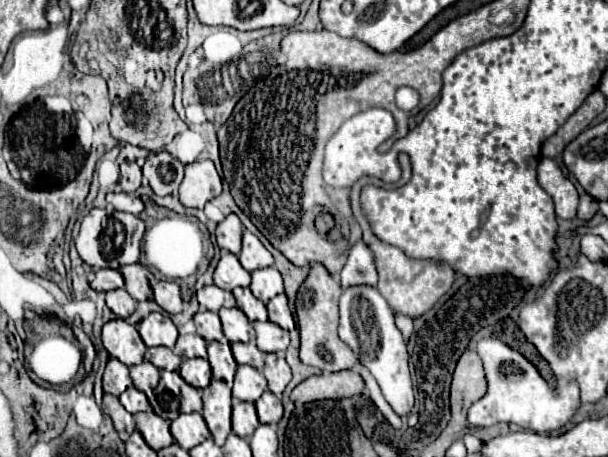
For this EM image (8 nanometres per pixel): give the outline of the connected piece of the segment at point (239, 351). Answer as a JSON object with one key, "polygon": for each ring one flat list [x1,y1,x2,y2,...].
{"polygon":[[234,342,232,344,232,354,234,354,238,364,248,364,248,366,254,366,256,370,264,368,264,354,256,348,254,342,248,342,248,344]]}

